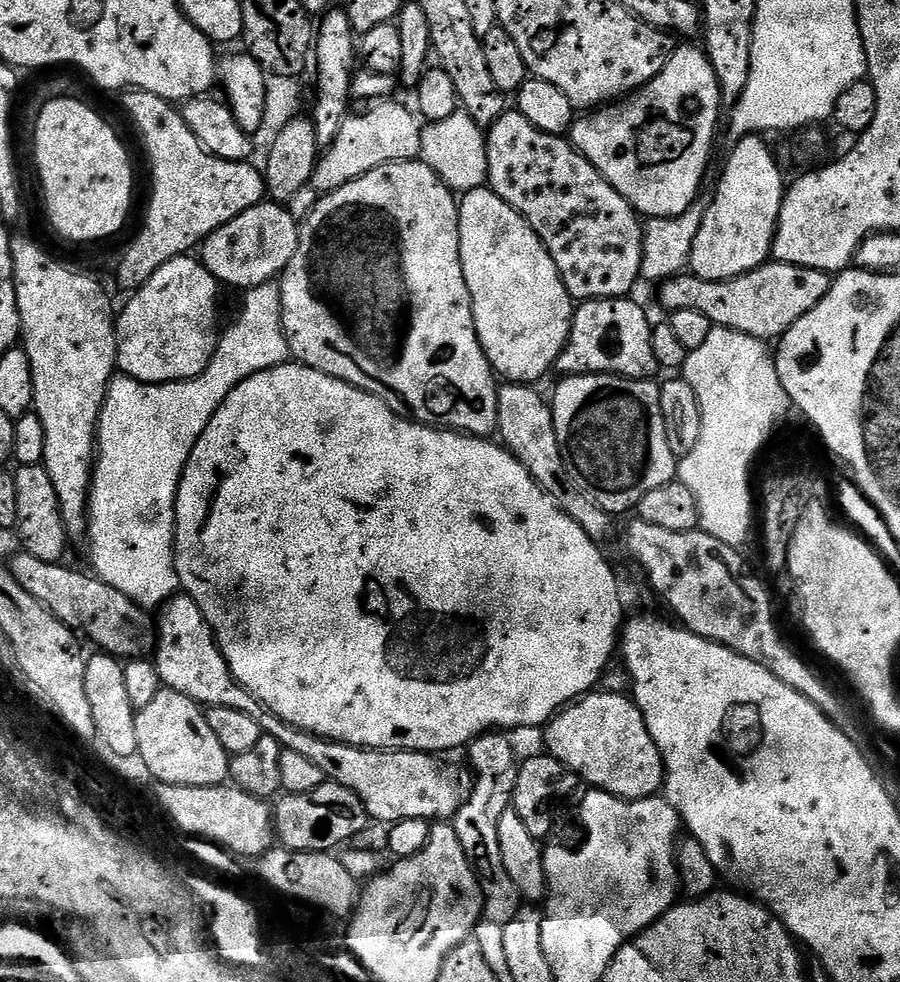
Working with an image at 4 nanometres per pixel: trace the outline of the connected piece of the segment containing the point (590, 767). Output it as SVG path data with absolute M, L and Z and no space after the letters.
M593 690L548 721L544 732L547 755L562 762L585 785L622 800L645 800L664 786L664 763L654 746L636 701L619 692Z

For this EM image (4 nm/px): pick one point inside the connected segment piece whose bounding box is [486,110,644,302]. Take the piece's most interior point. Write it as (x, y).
(596, 238)

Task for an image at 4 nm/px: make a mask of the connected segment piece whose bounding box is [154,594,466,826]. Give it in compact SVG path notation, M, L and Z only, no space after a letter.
M177 594L167 601L159 609L160 620L158 616L158 627L156 629L156 647L154 649L154 663L158 674L160 675L160 683L163 685L167 691L177 692L182 694L186 698L190 698L193 702L201 706L207 706L208 708L213 708L214 706L230 706L230 710L238 710L242 714L246 714L250 718L254 718L254 722L258 722L261 733L265 736L272 736L279 742L281 749L283 750L295 750L298 754L303 754L306 759L312 763L313 766L318 766L318 770L322 770L322 774L331 783L341 784L346 786L346 790L350 790L356 795L362 802L362 806L368 811L369 817L373 821L387 824L389 826L397 824L400 820L405 820L406 818L422 818L423 820L429 822L444 822L449 818L456 815L456 811L464 805L466 799L466 784L460 781L460 776L451 768L448 764L443 764L443 759L437 758L435 755L429 754L427 752L402 752L399 750L381 750L378 748L356 748L352 744L337 744L334 740L325 740L322 736L313 736L312 733L306 732L301 728L296 728L293 724L286 723L282 718L278 718L271 712L270 709L264 707L263 704L259 704L255 698L252 697L248 691L245 690L234 678L234 674L230 670L230 666L226 662L226 658L221 654L220 647L216 645L216 635L212 632L212 627L206 622L206 618L202 614L202 610L198 610L198 606L191 600L187 594Z

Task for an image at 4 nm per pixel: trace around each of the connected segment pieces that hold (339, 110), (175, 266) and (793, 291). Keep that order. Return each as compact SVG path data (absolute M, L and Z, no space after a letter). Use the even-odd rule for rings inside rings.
M333 6L323 13L318 20L318 31L314 36L314 68L316 64L316 105L310 111L310 119L316 131L317 149L328 148L334 142L342 122L349 115L348 100L353 99L352 78L354 69L358 64L358 33L352 28L350 18L345 9L340 6Z
M185 254L166 262L141 288L135 289L124 309L115 317L116 363L119 371L143 384L172 384L175 380L189 380L210 362L216 352L216 288L218 282L199 259Z
M769 262L729 280L703 280L691 274L679 274L659 285L660 304L668 314L678 310L698 310L717 328L729 328L765 342L775 341L798 322L822 298L826 298L830 276L793 264Z

